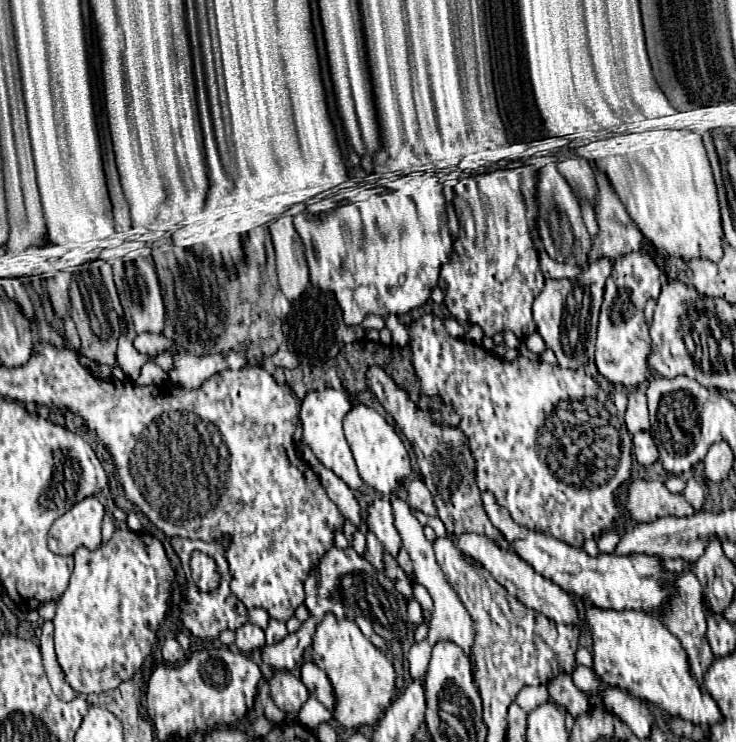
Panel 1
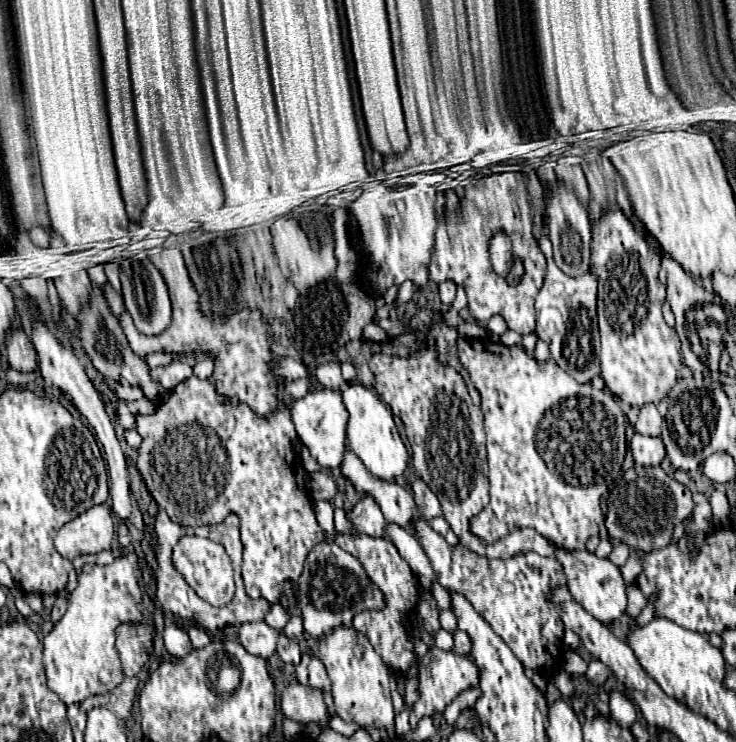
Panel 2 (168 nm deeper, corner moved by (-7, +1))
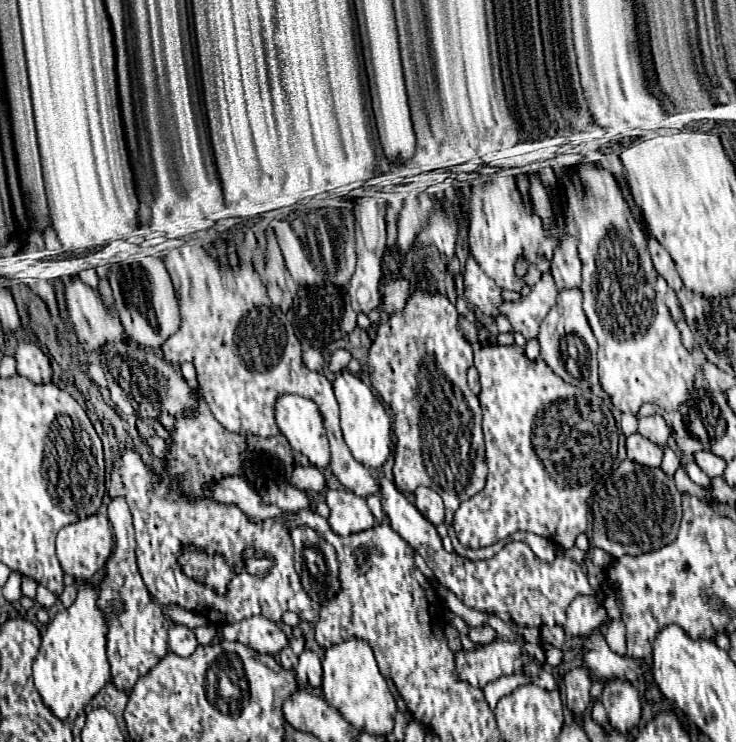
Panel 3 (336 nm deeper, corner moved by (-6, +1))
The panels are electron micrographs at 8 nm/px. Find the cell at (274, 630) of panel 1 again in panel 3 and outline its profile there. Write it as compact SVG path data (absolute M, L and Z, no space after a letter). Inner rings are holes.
M287 646L287 648L283 648L283 650L279 652L279 662L281 662L281 666L283 666L285 670L293 670L293 668L297 666L297 656L295 656L293 650Z

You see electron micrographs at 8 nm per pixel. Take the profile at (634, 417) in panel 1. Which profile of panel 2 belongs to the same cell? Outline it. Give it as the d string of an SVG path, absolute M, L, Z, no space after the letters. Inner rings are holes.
M644 404L640 408L634 430L644 436L660 436L660 426L662 426L662 416L656 410L656 404Z

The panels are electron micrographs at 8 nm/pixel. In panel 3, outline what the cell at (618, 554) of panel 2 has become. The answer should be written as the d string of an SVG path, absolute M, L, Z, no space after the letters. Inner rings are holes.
M593 548L591 550L591 562L595 564L595 566L599 566L599 568L607 568L609 564L611 564L611 556L607 554L607 552L603 552L603 550L599 550L599 548Z

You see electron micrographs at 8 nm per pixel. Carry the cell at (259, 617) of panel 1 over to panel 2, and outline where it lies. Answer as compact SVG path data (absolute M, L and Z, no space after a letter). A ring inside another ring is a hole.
M274 604L274 606L270 608L270 612L266 614L266 618L264 618L264 620L266 620L266 624L268 624L268 626L272 626L274 630L278 630L278 632L280 632L280 630L286 626L288 618L290 618L290 616L286 614L286 610L284 610L280 604Z

